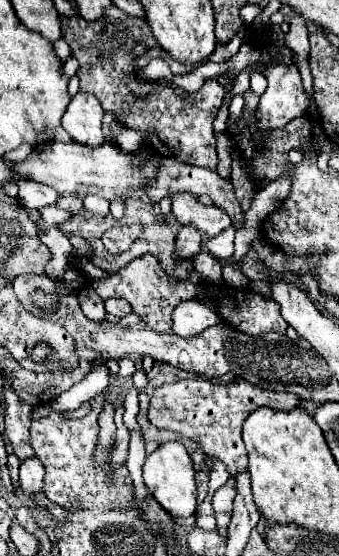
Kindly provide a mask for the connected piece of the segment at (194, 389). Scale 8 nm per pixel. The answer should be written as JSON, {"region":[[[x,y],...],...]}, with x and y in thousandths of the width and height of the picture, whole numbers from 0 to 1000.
{"region":[[[699,676],[670,691],[628,689],[611,682],[546,682],[457,700],[440,728],[440,757],[469,772],[499,772],[590,799],[602,815],[631,829],[670,836],[693,854],[729,844],[729,809],[714,790],[717,757],[740,739],[770,732],[805,732],[817,739],[858,739],[882,728],[882,714],[858,707],[782,703],[746,696],[735,685]]]}

